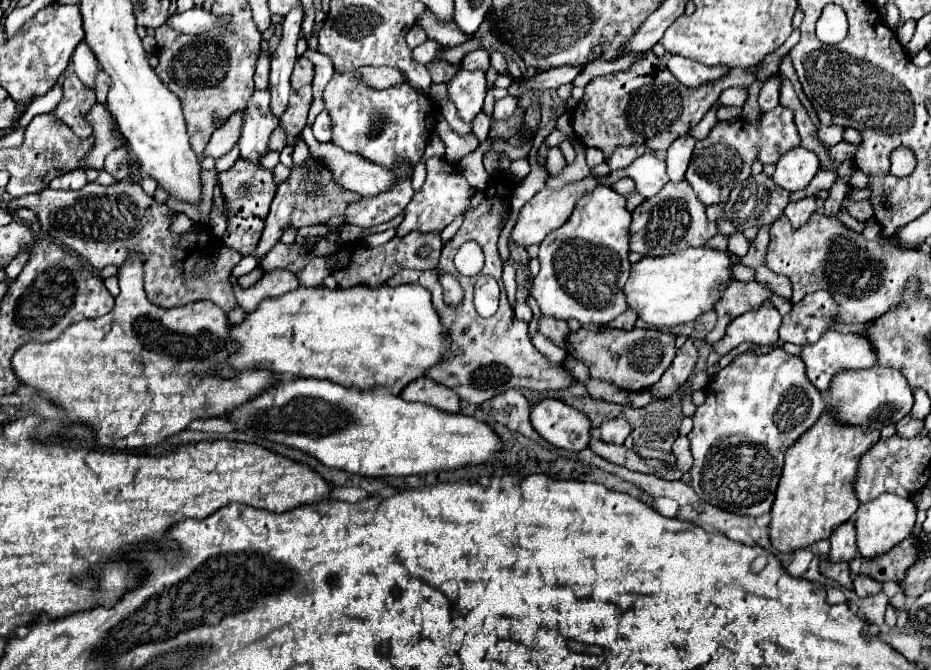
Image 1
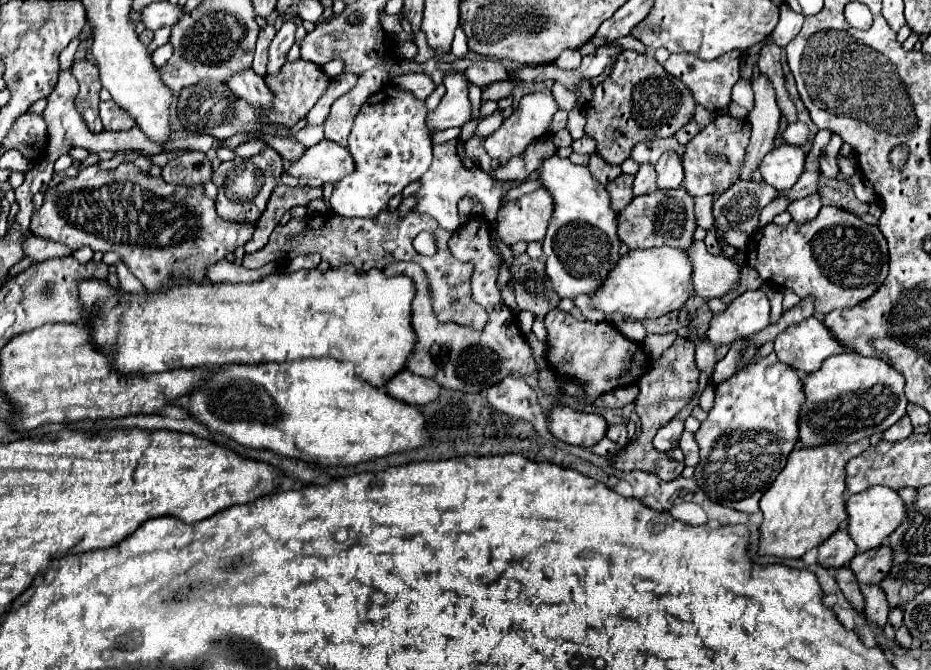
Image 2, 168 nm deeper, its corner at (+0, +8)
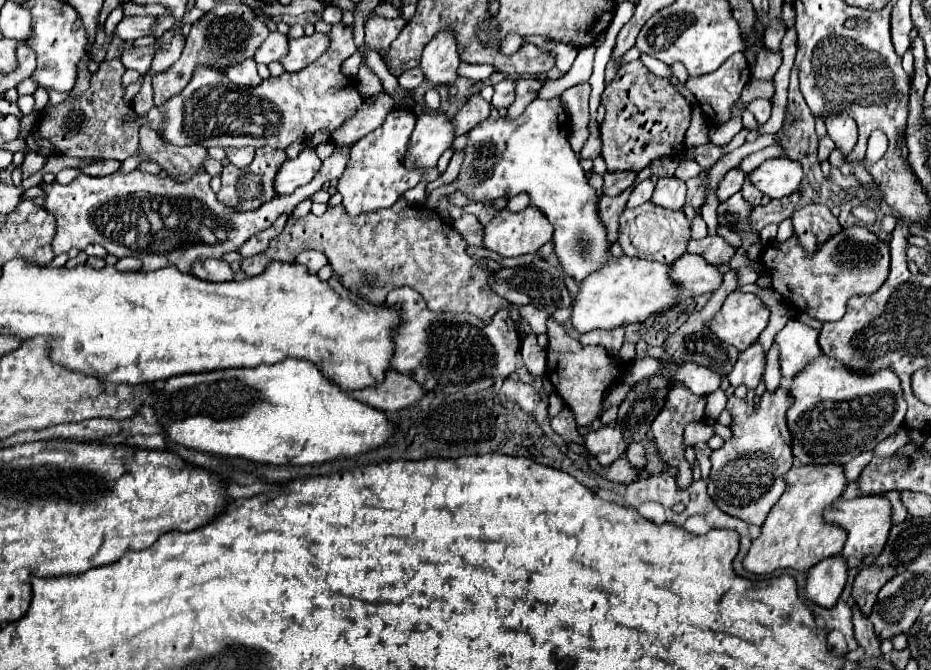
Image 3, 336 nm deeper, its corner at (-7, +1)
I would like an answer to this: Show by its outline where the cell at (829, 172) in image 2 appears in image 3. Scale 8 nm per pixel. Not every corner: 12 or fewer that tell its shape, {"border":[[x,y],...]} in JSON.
{"border":[[830,136],[818,138],[818,160],[828,160],[836,144]]}

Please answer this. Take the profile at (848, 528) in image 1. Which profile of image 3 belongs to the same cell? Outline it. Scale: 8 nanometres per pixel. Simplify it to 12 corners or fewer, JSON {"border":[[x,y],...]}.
{"border":[[826,558],[808,572],[804,594],[822,608],[840,598],[846,560]]}

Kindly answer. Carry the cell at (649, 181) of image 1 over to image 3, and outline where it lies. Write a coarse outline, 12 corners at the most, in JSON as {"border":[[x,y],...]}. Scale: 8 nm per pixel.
{"border":[[644,180],[634,186],[626,206],[636,206],[648,202],[654,184]]}

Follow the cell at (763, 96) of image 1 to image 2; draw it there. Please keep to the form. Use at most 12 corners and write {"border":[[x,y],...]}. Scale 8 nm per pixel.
{"border":[[767,77],[753,81],[751,143],[741,179],[773,149],[781,111]]}

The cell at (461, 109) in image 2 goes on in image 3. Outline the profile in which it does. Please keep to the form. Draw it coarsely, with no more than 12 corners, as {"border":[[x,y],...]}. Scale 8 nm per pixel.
{"border":[[440,112],[416,118],[406,166],[436,168],[454,140]]}

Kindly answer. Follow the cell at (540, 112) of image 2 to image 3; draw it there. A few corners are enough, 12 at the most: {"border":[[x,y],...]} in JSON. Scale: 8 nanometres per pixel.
{"border":[[560,98],[468,134],[458,178],[474,202],[526,192],[582,282],[610,242],[566,138]]}

